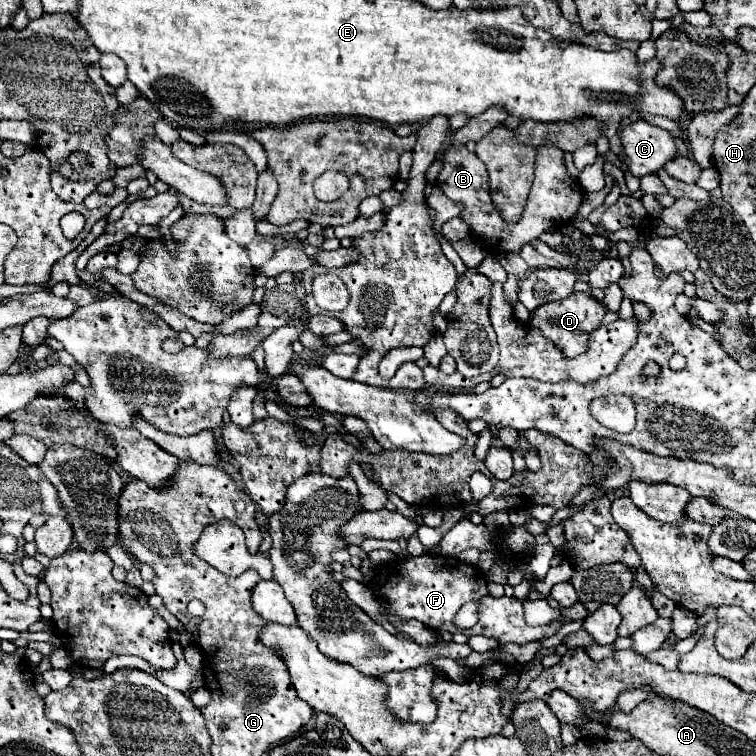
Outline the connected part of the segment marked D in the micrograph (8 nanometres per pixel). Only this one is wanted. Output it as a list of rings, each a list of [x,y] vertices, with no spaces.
[[[572,292],[570,298],[549,302],[538,307],[529,320],[529,325],[540,332],[542,336],[550,338],[554,344],[560,346],[564,356],[578,356],[580,352],[586,352],[588,344],[588,334],[596,330],[608,310],[604,304],[596,302],[588,292]]]

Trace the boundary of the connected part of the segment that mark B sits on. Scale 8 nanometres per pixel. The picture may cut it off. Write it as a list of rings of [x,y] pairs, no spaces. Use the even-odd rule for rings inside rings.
[[[538,146],[536,148],[536,168],[534,181],[526,202],[524,216],[518,224],[506,224],[502,216],[492,208],[492,198],[488,192],[488,172],[486,166],[478,160],[476,154],[462,148],[448,148],[444,152],[444,168],[438,176],[438,184],[442,192],[464,206],[460,218],[470,226],[472,236],[480,240],[488,252],[520,252],[520,248],[532,240],[536,240],[542,232],[554,228],[558,220],[566,224],[578,212],[582,202],[582,190],[578,182],[568,176],[564,166],[564,152],[556,146]],[[574,184],[574,188],[572,188]]]

